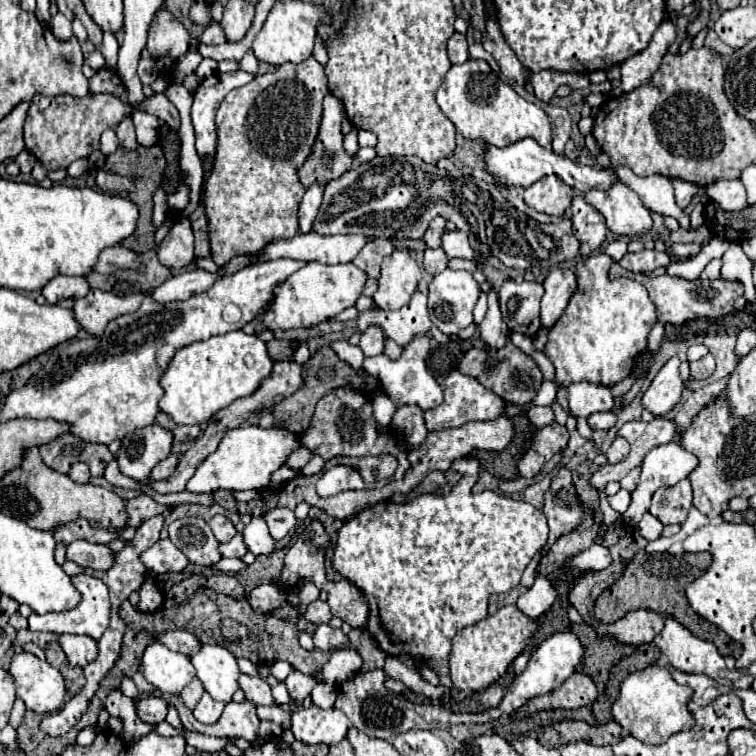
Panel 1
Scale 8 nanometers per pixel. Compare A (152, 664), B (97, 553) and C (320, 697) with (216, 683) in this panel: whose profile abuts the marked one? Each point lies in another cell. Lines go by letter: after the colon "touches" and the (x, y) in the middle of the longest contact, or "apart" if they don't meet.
A: touches (192, 666)
B: apart
C: apart

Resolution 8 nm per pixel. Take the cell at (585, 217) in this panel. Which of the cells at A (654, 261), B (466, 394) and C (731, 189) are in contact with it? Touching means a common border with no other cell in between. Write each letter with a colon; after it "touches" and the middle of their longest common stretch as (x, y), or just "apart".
A: apart
B: apart
C: apart

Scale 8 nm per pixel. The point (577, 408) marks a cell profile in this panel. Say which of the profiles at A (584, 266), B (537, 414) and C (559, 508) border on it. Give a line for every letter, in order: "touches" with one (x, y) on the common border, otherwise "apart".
A: touches (590, 382)
B: apart
C: apart

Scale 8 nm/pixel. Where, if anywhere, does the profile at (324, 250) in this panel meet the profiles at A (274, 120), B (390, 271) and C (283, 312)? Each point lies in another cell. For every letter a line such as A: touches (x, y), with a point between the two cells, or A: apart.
A: touches (275, 240)
B: apart
C: touches (328, 263)

